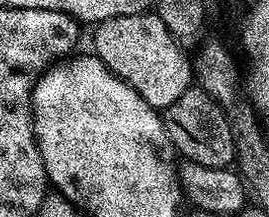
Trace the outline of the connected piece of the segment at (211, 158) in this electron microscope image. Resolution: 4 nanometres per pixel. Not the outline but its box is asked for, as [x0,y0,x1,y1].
[162,86,236,168]

